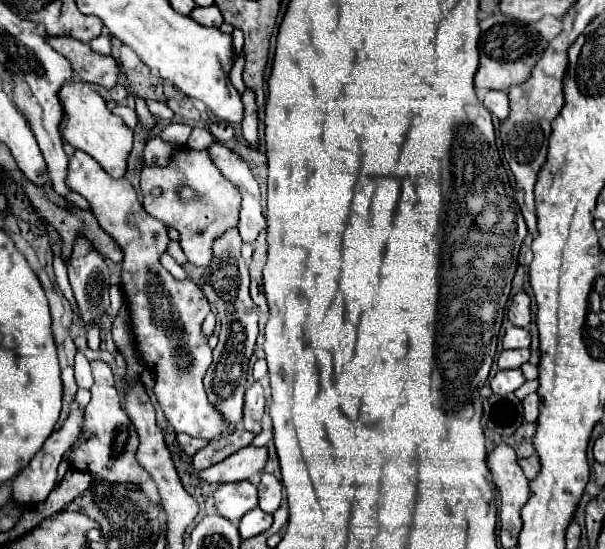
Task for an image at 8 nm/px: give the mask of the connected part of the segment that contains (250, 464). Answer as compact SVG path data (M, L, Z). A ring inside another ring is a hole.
M243 447L241 451L229 455L221 463L215 463L213 467L205 469L201 473L203 481L207 483L231 483L231 481L243 481L251 475L263 471L267 461L267 449L265 447Z

